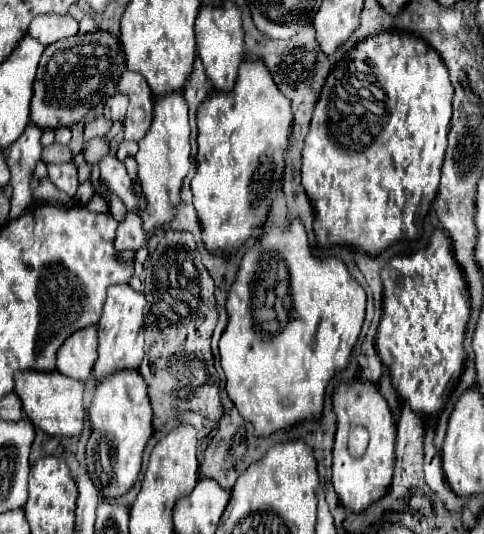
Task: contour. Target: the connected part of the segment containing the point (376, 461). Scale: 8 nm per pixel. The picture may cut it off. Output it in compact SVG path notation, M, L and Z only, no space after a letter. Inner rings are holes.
M355 381L339 385L333 393L333 407L337 415L337 433L335 433L331 481L339 495L341 505L353 513L361 513L373 501L381 499L391 485L395 467L395 421L387 407L387 401L381 397L381 393L373 383ZM353 427L365 427L369 433L369 443L361 457L353 457L349 453L349 431Z

